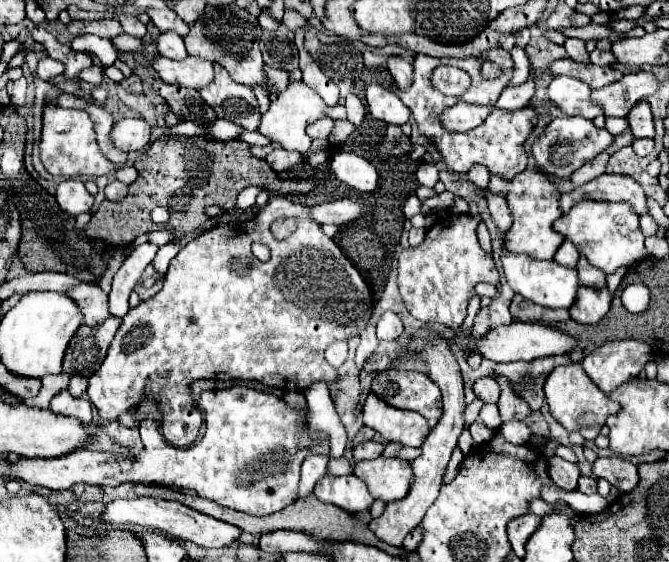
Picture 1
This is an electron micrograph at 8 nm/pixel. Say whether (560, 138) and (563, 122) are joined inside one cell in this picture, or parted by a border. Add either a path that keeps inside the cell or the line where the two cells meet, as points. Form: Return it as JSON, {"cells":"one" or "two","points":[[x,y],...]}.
{"cells":"one","points":[[565,130]]}

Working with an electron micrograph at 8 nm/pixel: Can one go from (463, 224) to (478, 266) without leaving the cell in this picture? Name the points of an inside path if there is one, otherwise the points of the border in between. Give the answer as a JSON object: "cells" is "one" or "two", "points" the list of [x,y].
{"cells":"one","points":[[469,244]]}

